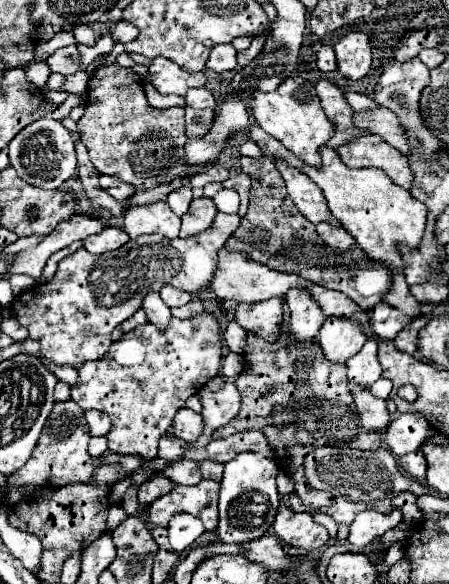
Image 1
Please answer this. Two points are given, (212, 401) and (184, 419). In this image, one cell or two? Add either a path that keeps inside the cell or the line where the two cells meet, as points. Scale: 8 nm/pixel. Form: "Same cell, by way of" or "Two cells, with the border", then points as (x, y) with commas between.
Two cells, with the border (192, 444), (202, 434), (204, 428), (204, 422), (202, 419), (201, 412)

